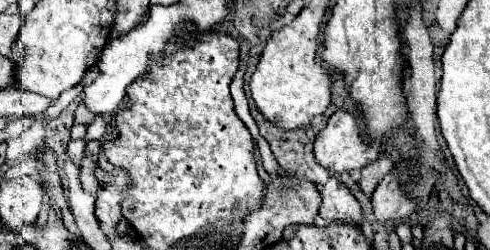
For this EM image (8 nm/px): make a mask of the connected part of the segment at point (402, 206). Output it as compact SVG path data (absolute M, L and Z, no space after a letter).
M393 172L379 182L379 186L371 196L371 204L375 218L383 224L405 220L417 206L417 202L407 198L407 194L401 190L399 178Z

